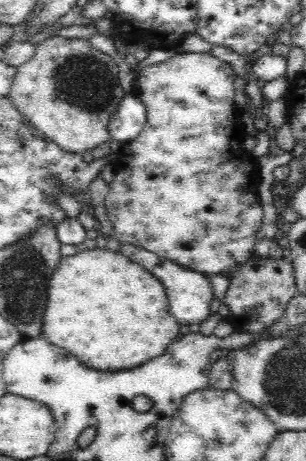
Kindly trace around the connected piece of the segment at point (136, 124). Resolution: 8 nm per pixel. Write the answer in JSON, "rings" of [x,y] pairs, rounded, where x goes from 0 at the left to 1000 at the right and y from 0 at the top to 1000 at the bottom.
{"rings":[[[435,200],[408,204],[379,243],[359,252],[350,273],[356,304],[379,304],[399,312],[428,306],[458,291],[477,260],[477,232],[448,206]]]}

